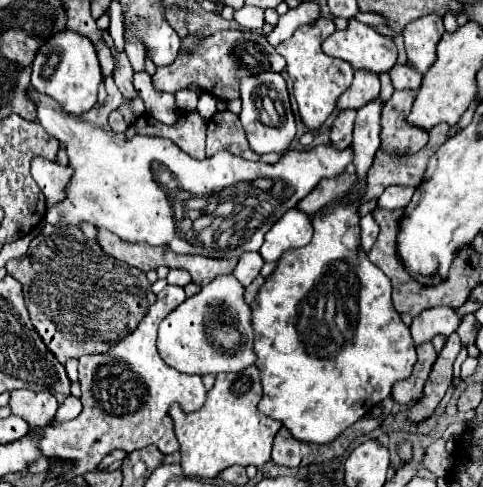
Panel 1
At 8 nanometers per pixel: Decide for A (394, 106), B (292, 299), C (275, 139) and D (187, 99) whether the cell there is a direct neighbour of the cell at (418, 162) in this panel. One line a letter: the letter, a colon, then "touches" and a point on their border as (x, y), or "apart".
A: touches (406, 154)
B: touches (367, 175)
C: apart
D: apart

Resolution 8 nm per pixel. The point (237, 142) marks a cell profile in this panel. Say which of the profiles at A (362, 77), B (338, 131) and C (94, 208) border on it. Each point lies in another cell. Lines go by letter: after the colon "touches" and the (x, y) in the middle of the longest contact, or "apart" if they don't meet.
A: apart
B: apart
C: touches (233, 154)

